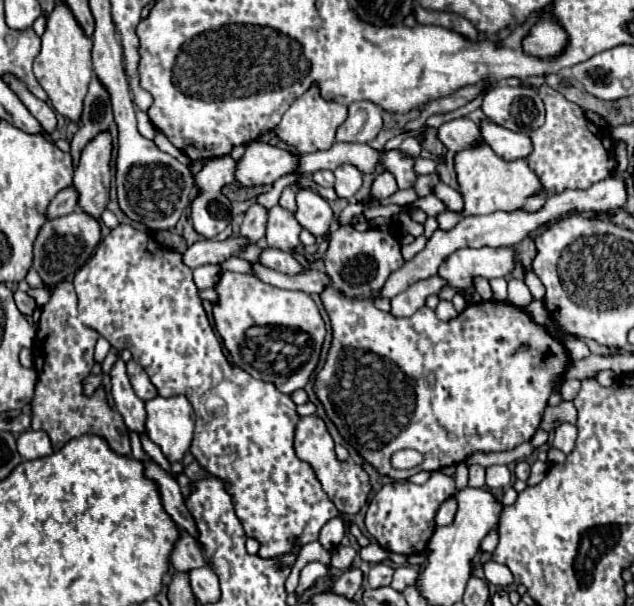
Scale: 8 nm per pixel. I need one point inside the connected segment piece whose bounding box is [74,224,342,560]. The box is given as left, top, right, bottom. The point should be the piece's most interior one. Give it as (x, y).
(139, 296)

